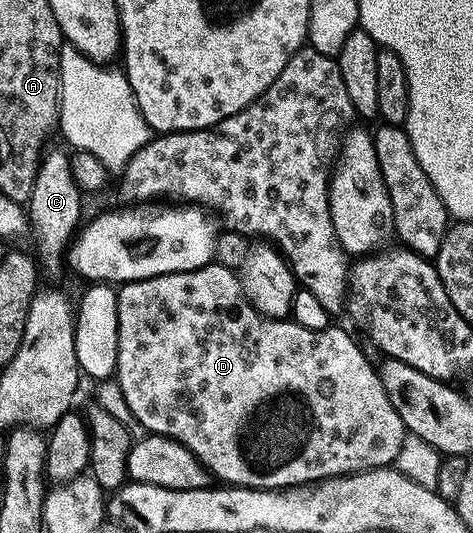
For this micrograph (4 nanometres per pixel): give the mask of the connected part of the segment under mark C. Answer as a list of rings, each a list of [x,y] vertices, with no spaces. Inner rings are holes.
[[[52,149],[42,156],[41,166],[37,169],[35,187],[31,187],[31,195],[27,202],[27,216],[32,234],[37,235],[37,245],[41,248],[40,260],[43,262],[44,272],[46,269],[51,276],[57,277],[61,273],[61,265],[63,269],[63,258],[83,221],[83,192],[72,177],[70,154],[61,149]]]

